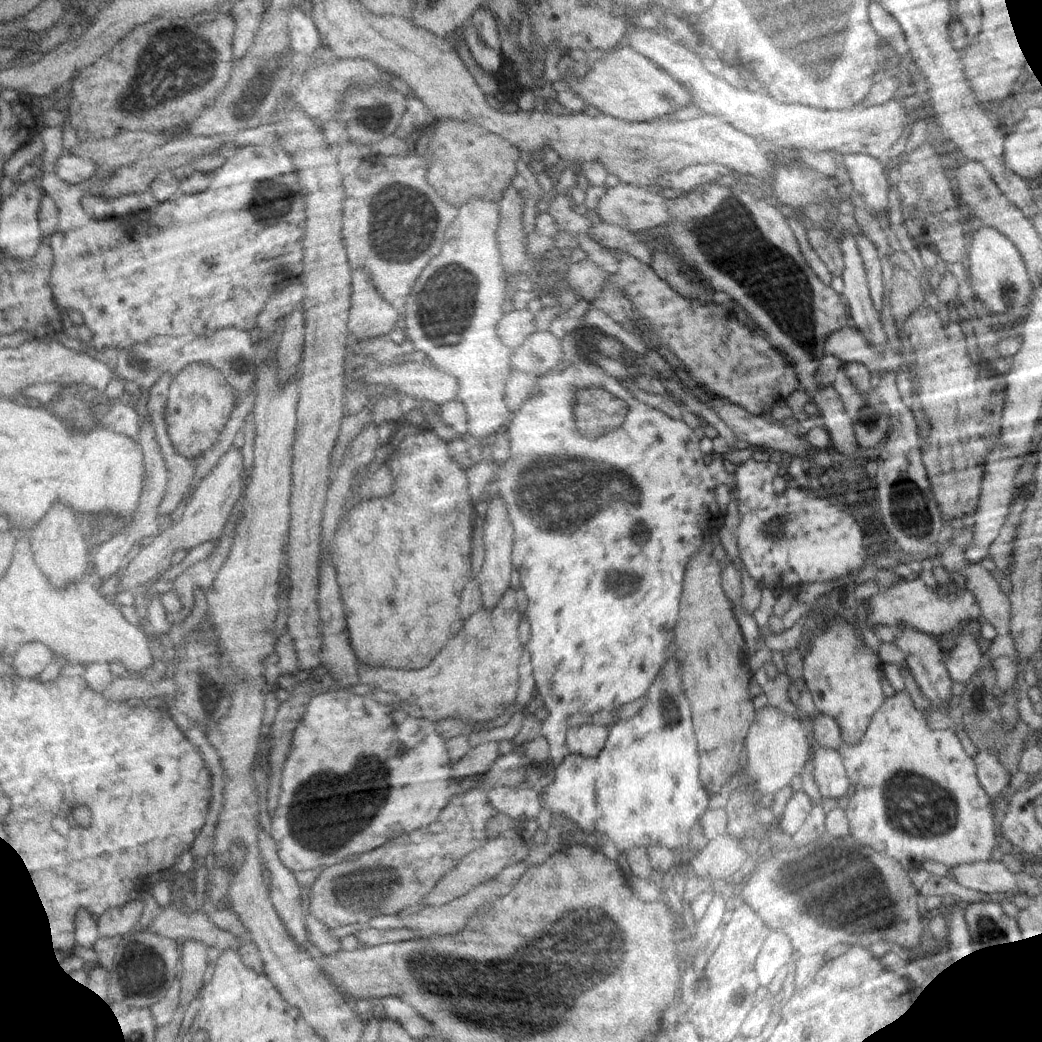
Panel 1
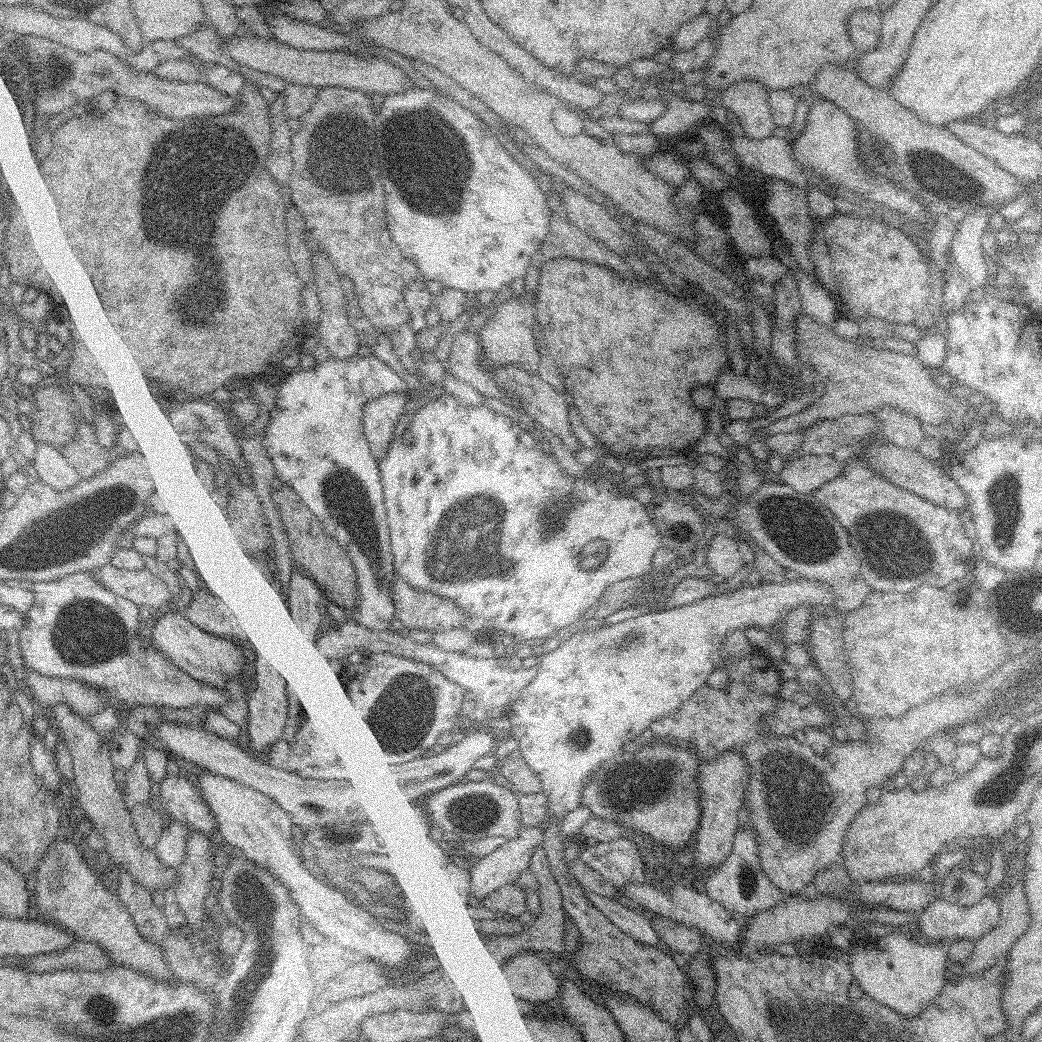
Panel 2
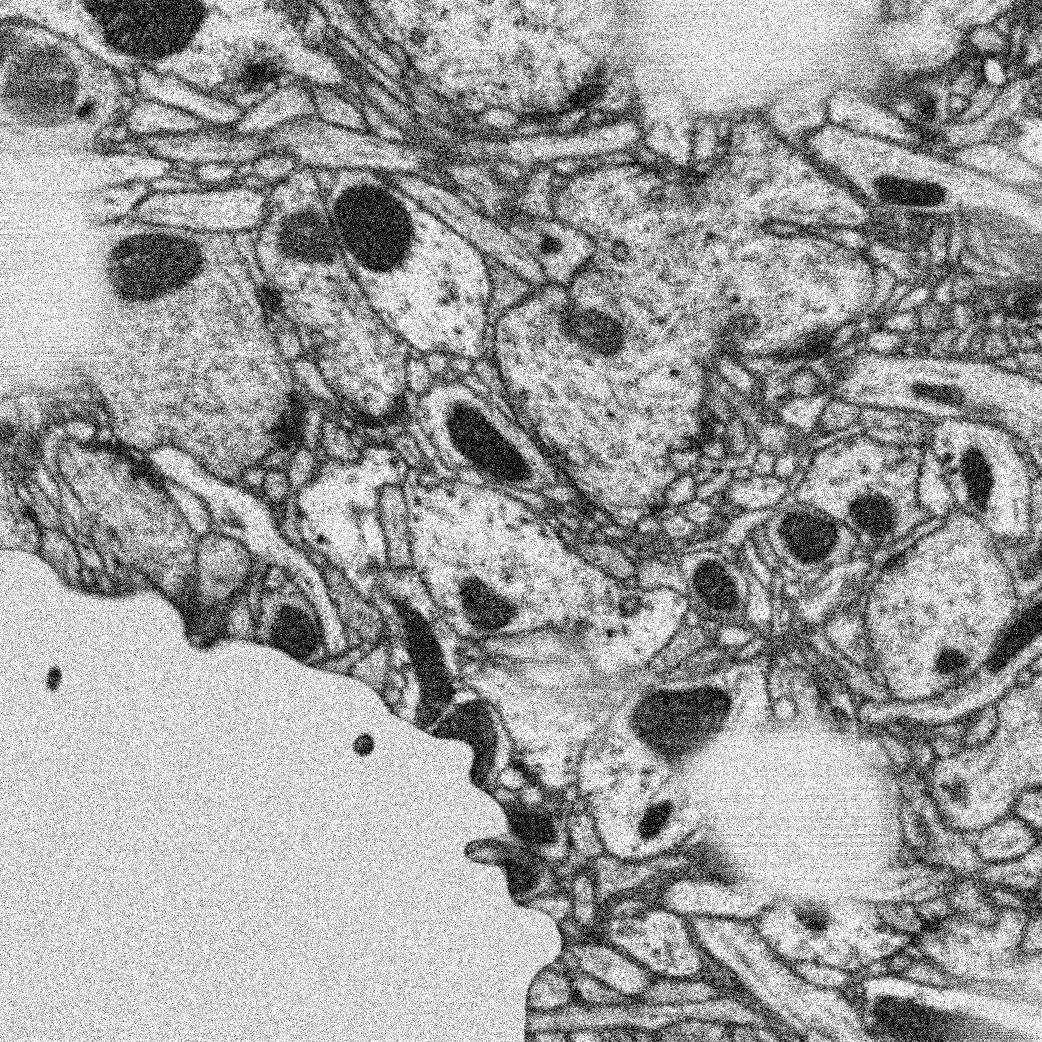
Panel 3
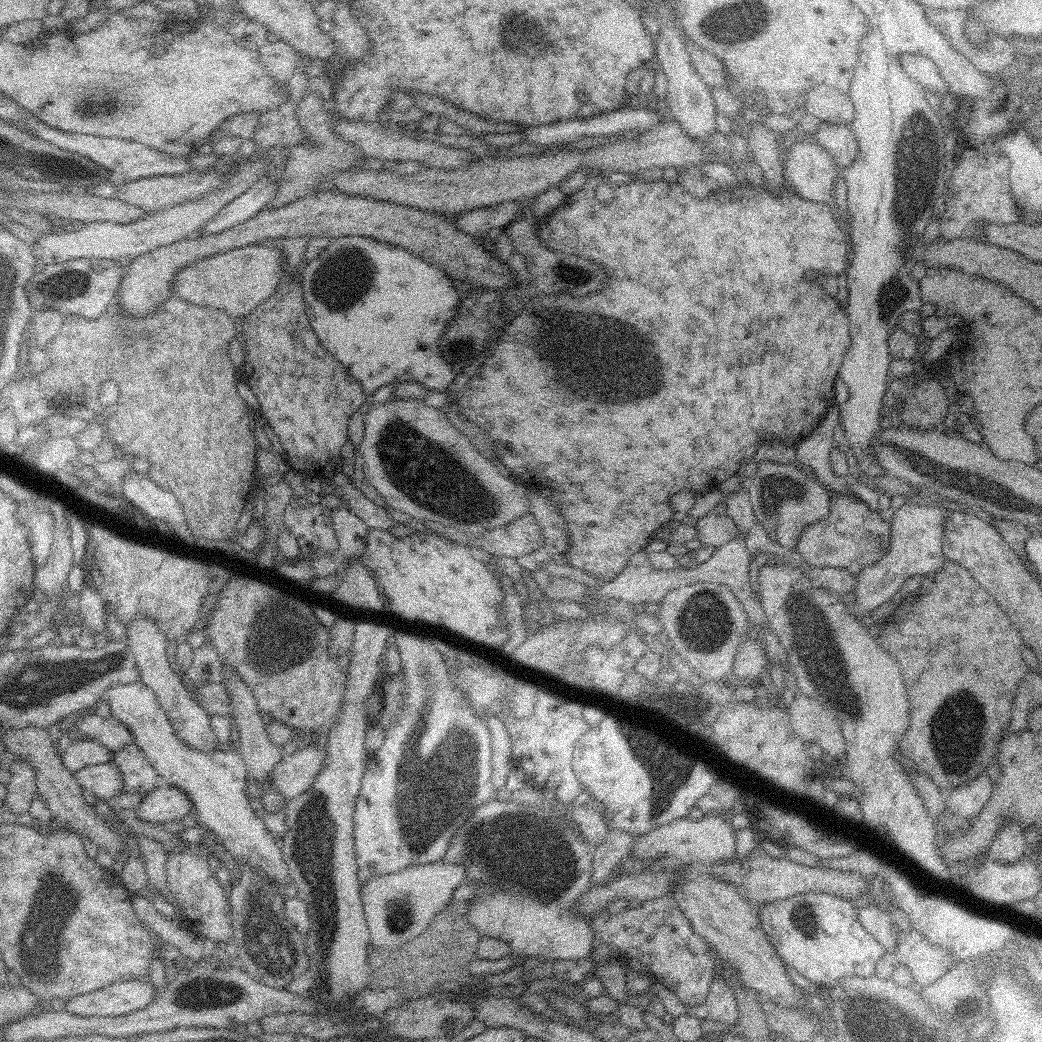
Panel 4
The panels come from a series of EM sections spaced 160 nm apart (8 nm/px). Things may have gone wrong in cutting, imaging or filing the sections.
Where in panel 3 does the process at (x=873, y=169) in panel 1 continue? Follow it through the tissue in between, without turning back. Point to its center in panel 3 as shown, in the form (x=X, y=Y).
(x=599, y=960)

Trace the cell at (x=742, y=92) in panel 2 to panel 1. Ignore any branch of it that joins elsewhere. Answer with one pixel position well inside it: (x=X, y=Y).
(x=215, y=497)

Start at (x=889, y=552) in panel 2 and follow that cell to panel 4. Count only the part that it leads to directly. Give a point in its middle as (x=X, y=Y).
(x=853, y=534)

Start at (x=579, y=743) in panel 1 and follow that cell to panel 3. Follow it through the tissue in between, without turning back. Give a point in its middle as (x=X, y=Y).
(x=394, y=511)

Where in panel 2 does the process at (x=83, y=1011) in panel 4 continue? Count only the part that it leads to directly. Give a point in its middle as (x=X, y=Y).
(x=62, y=888)

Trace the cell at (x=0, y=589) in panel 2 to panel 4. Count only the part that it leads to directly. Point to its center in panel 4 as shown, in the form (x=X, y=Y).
(x=105, y=780)

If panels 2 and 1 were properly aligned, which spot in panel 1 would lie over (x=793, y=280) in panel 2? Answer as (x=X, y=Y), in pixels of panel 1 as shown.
(x=237, y=468)

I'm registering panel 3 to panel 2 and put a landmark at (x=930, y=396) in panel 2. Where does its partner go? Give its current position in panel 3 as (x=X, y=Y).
(x=878, y=374)

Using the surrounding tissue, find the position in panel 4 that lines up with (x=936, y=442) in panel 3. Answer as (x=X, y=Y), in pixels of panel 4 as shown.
(x=904, y=499)

